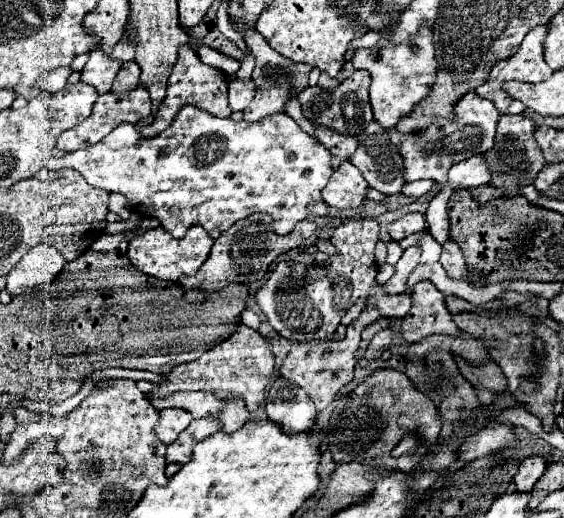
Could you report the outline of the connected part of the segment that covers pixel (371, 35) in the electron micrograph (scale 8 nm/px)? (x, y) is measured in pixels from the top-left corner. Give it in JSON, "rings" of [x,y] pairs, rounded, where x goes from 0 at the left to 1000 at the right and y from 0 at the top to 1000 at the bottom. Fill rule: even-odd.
{"rings":[[[654,60],[640,73],[624,77],[610,108],[612,120],[622,118],[629,95],[642,91],[661,93],[676,73],[677,66],[672,60]]]}

